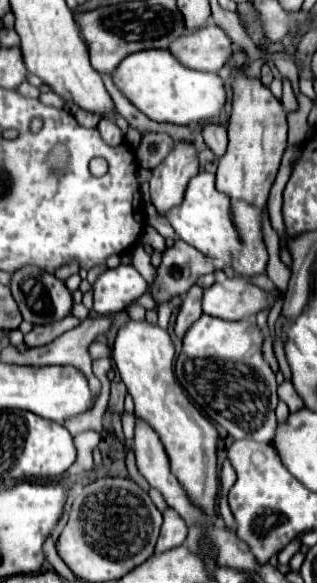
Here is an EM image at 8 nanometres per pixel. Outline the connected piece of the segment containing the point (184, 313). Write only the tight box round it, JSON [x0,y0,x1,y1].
[174,286,202,340]

